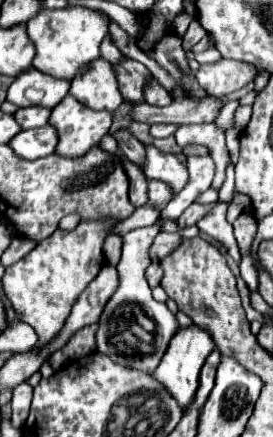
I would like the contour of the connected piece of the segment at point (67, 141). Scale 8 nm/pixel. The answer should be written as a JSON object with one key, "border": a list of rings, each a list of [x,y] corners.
{"border":[[[68,94],[58,106],[54,106],[50,124],[60,134],[56,154],[78,158],[96,146],[100,138],[110,130],[112,112],[90,110]]]}

